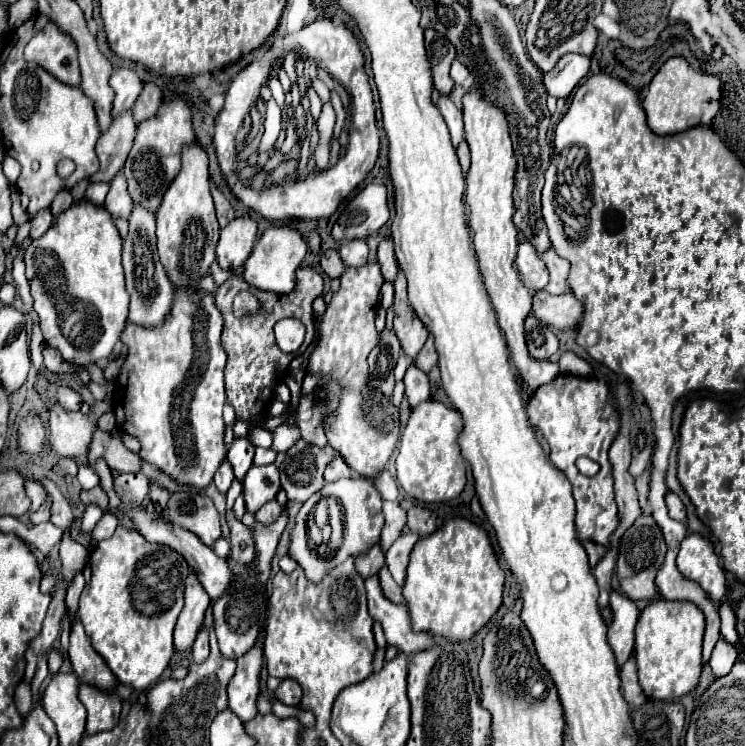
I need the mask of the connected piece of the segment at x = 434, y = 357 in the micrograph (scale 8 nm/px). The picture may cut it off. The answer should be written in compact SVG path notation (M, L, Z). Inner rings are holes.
M430 335L428 341L424 343L424 347L420 349L418 357L416 357L415 364L420 369L426 369L426 371L431 371L431 369L438 362L438 353L436 353L436 347L434 347L434 337Z

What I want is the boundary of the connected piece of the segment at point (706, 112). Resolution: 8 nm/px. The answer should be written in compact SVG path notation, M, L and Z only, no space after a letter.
M672 57L654 75L642 99L642 107L646 111L648 127L656 135L674 135L698 125L710 125L720 109L720 97L720 79L716 75L694 71L684 57Z

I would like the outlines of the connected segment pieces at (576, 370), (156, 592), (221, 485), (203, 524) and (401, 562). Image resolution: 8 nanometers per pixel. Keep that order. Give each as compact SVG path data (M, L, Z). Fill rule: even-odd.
M564 353L558 361L560 365L560 373L572 373L572 375L580 375L580 377L590 377L592 375L592 367L586 359L574 355L574 353Z
M118 525L116 533L110 539L100 541L90 553L86 569L90 575L80 595L78 619L82 621L92 647L102 655L120 683L132 687L134 691L148 691L150 685L160 679L174 655L172 631L184 603L184 579L190 573L188 563L174 549L150 543L136 533L136 529Z
M224 461L224 463L220 465L220 469L216 471L216 475L214 475L214 485L218 487L218 491L220 491L220 493L226 493L226 491L230 489L232 479L234 479L232 465L230 465L228 461Z
M202 497L202 503L200 507L196 507L192 517L172 517L172 519L176 525L182 525L188 531L196 533L208 547L212 547L222 535L218 511L208 497Z
M406 533L386 553L386 567L390 569L390 573L398 585L404 585L408 557L410 557L410 551L418 539L420 539L418 533Z

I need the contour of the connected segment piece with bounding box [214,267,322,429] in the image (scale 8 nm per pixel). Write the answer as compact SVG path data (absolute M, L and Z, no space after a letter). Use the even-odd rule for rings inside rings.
M300 267L296 271L296 287L290 293L270 293L250 287L240 275L232 275L214 291L216 307L222 311L224 329L222 329L222 345L228 353L226 363L226 401L234 407L236 419L250 423L254 429L252 417L268 417L268 405L272 405L276 387L284 381L284 373L290 361L306 351L314 337L314 317L312 317L312 301L322 295L322 275L312 267ZM250 291L260 301L260 313L236 317L232 311L232 301L238 293ZM302 303L302 305L300 305ZM284 317L296 317L306 325L306 339L296 353L284 353L274 339L274 323Z

